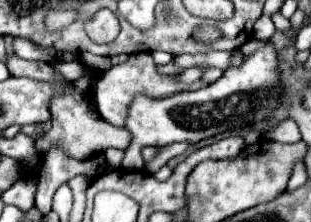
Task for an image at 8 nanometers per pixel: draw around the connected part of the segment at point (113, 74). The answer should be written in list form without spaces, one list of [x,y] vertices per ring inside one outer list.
[[[133,54],[127,62],[113,66],[111,70],[107,70],[99,82],[97,82],[97,90],[95,90],[95,100],[97,100],[97,110],[101,114],[103,120],[107,120],[113,126],[125,126],[125,118],[127,118],[127,110],[129,104],[133,102],[135,96],[147,96],[147,98],[167,98],[179,92],[187,92],[187,90],[199,90],[205,88],[207,84],[203,84],[203,80],[195,80],[193,84],[181,84],[177,80],[175,74],[167,76],[167,74],[159,74],[157,66],[151,58],[151,54]]]

